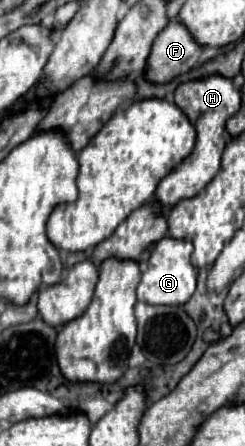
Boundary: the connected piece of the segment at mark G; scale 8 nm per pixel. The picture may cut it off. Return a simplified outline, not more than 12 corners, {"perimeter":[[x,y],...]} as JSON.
{"perimeter":[[160,239],[138,301],[184,305],[196,291],[190,241]]}

